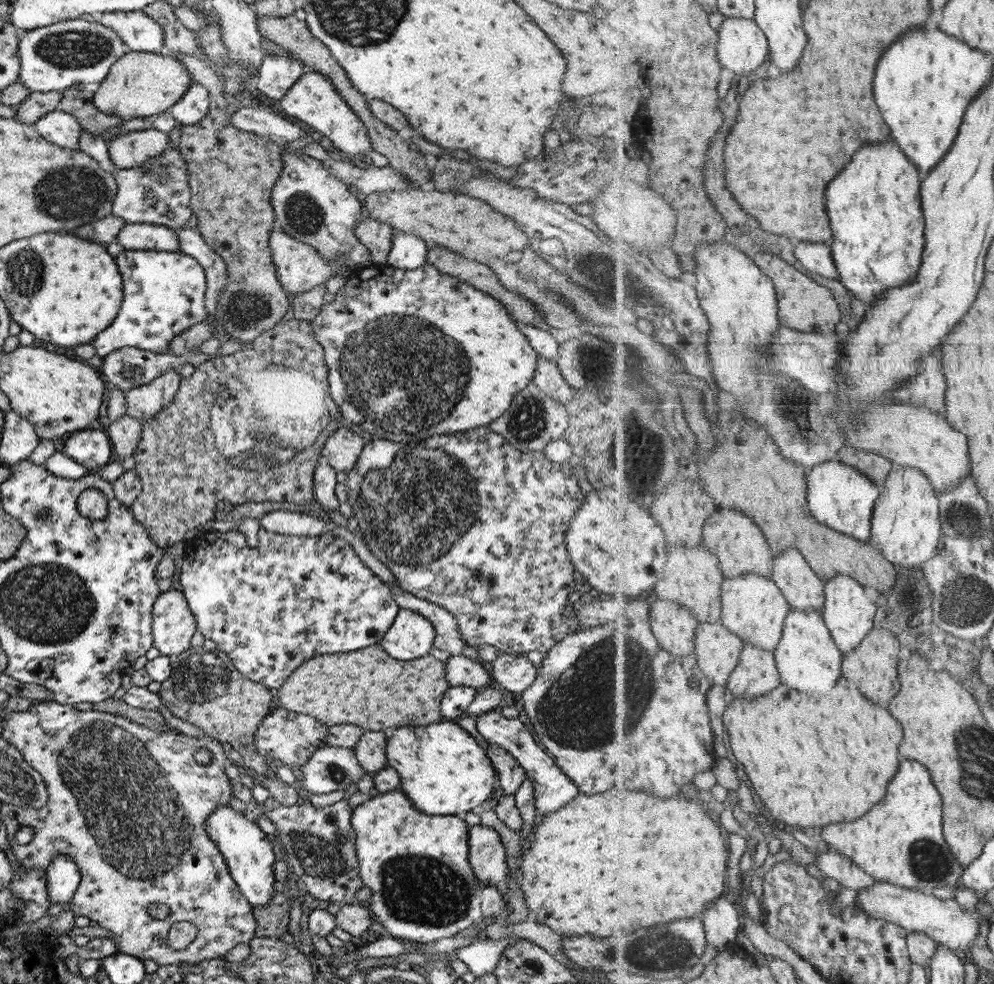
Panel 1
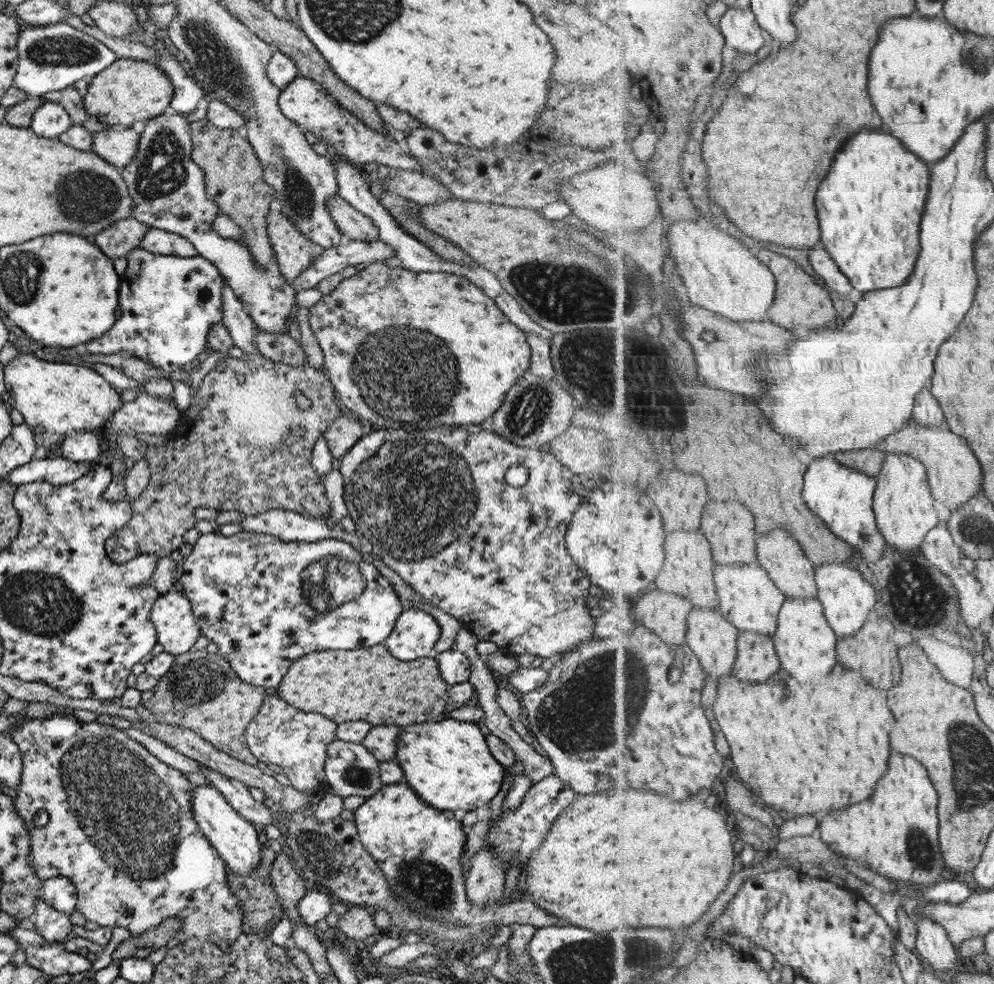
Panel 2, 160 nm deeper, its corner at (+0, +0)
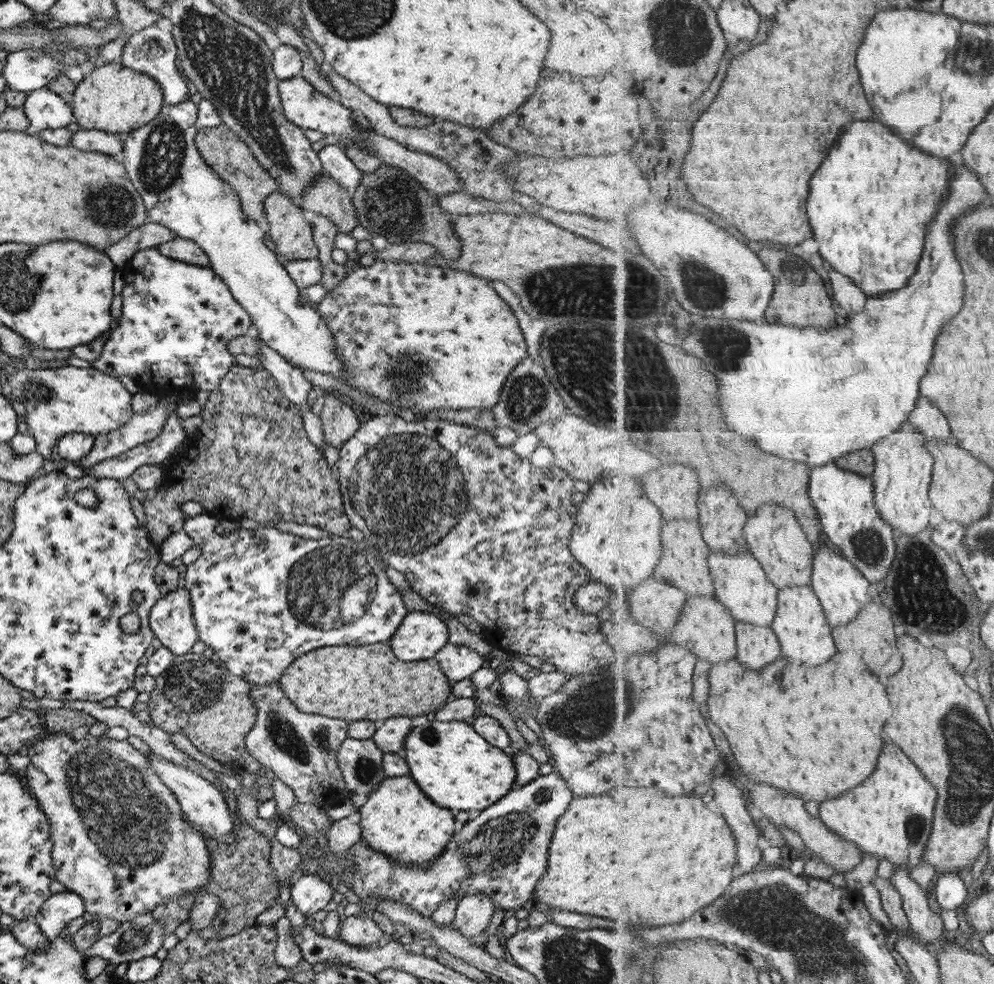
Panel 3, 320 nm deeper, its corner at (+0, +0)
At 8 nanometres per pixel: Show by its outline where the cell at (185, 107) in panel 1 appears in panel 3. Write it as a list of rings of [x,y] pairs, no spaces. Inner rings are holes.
[[[151,25],[132,34],[124,43],[121,49],[119,63],[135,72],[147,75],[152,78],[163,92],[165,104],[179,104],[189,98],[187,85],[180,69],[177,69],[176,46],[171,33],[160,30]]]

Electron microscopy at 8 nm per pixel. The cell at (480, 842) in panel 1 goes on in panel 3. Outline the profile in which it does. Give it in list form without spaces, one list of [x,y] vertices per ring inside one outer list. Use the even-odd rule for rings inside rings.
[[[483,893],[465,895],[457,901],[450,926],[465,938],[473,940],[474,936],[479,936],[486,930],[493,908],[491,899]]]

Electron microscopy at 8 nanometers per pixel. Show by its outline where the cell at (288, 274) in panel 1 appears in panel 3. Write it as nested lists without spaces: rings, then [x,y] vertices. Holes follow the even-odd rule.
[[[281,190],[270,192],[263,201],[263,212],[271,242],[287,260],[317,258],[311,239],[312,225],[307,212]]]

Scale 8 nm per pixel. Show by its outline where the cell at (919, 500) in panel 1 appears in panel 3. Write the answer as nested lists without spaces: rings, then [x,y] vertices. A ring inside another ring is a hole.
[[[910,420],[895,434],[872,446],[876,456],[874,479],[875,502],[882,517],[891,523],[895,533],[914,535],[922,533],[931,522],[935,509],[930,497],[935,457],[927,448],[928,437]]]

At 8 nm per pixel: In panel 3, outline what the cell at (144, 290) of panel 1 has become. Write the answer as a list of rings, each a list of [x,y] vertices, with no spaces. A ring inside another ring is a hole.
[[[157,248],[141,249],[124,265],[121,288],[121,315],[117,326],[110,331],[101,354],[89,366],[118,378],[128,376],[137,384],[140,392],[161,398],[173,392],[185,392],[185,400],[195,398],[197,390],[209,393],[217,387],[221,378],[233,365],[234,357],[227,352],[230,338],[252,332],[249,315],[231,296],[225,283],[209,266],[195,266],[163,256]]]

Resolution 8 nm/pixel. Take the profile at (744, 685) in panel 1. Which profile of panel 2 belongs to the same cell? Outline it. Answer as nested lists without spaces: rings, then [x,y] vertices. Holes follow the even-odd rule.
[[[741,630],[733,675],[742,681],[762,683],[781,668],[781,659],[772,637],[755,631]]]

